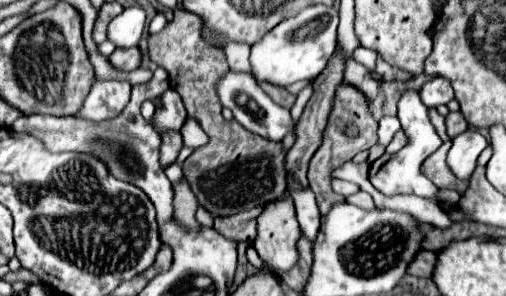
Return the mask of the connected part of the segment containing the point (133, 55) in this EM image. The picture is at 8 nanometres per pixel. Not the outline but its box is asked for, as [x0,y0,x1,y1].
[109,46,141,72]

